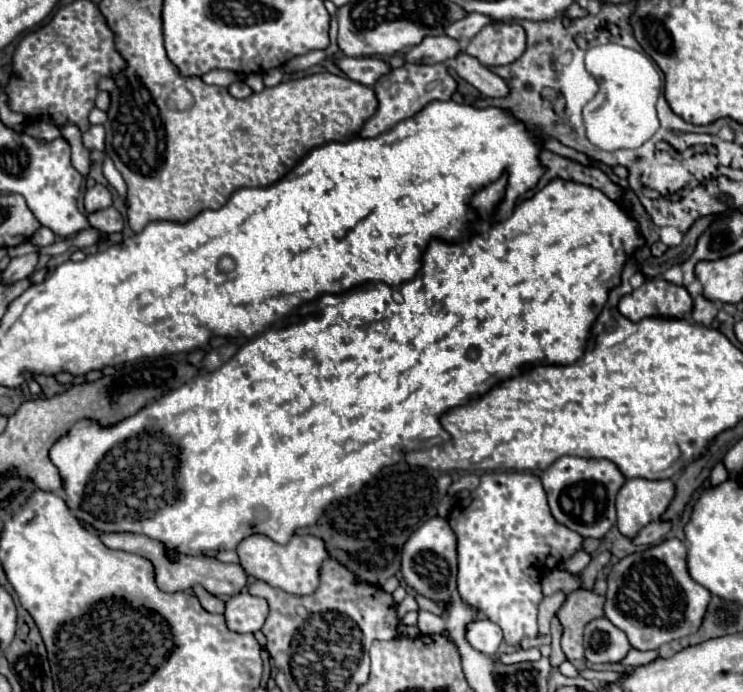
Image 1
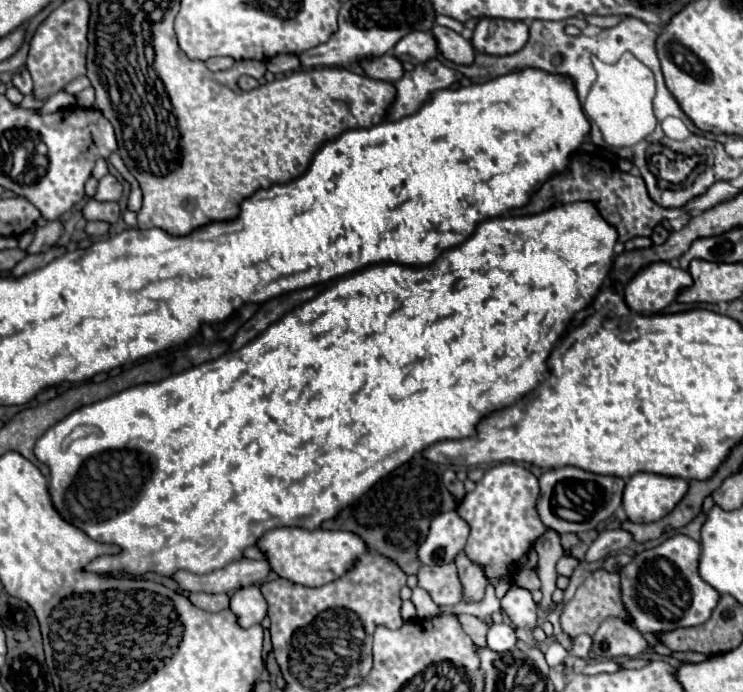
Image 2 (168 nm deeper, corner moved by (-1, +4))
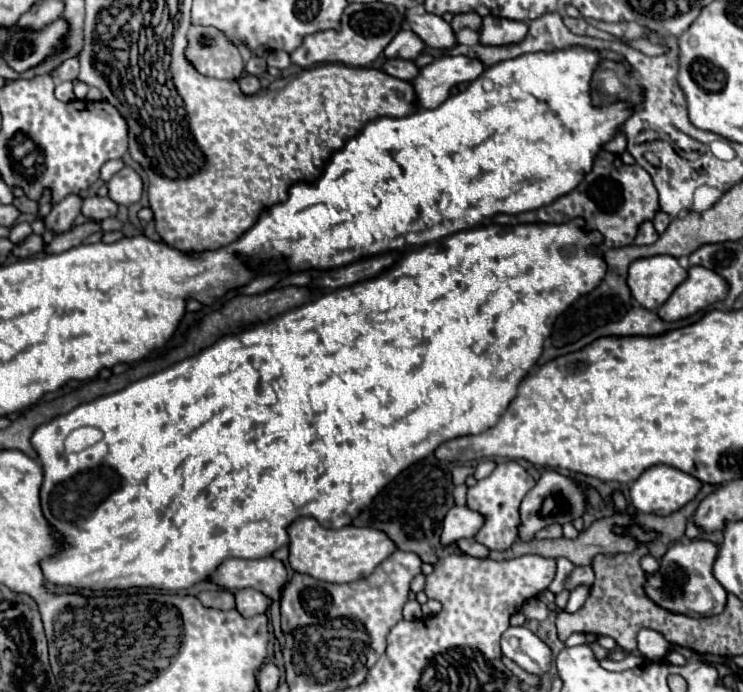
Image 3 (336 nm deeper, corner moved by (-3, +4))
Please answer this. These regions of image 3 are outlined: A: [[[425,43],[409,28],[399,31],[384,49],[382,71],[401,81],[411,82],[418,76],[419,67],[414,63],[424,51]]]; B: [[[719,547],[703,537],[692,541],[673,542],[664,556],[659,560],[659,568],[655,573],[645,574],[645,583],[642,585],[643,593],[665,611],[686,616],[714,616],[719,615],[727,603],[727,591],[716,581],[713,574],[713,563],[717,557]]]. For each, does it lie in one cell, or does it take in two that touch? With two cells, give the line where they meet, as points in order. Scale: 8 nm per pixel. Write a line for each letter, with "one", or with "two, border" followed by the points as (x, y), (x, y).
A: two, border (385, 58), (396, 57), (413, 60)
B: one

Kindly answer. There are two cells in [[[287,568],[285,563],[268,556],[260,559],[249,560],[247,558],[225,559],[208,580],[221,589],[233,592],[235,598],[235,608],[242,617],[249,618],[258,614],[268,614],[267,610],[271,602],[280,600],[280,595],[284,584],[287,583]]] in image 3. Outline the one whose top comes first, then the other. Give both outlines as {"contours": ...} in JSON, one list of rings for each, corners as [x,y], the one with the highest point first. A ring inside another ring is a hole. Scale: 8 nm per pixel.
{"contours":[[[[273,556],[254,560],[229,558],[210,574],[208,580],[230,592],[257,589],[274,602],[280,600],[284,584],[287,583],[286,570],[285,563]]],[[[245,588],[233,592],[235,608],[242,617],[249,618],[258,614],[268,614],[270,599],[257,589]]]]}

